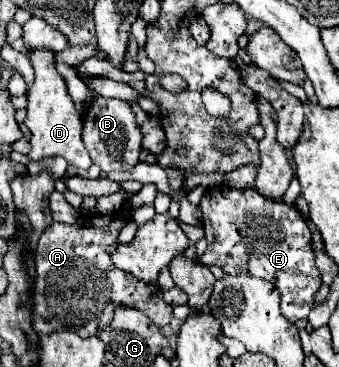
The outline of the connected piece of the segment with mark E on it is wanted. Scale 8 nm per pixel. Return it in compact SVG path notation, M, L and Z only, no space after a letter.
M223 184L219 188L209 188L199 208L203 212L207 238L207 250L201 256L201 264L219 266L225 274L251 274L273 282L281 294L283 316L289 322L307 318L321 280L315 260L311 260L311 232L299 210L289 204L283 208L283 204L275 202L267 206L267 198L259 192L251 188L231 190Z

